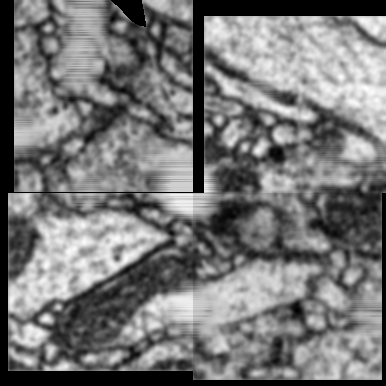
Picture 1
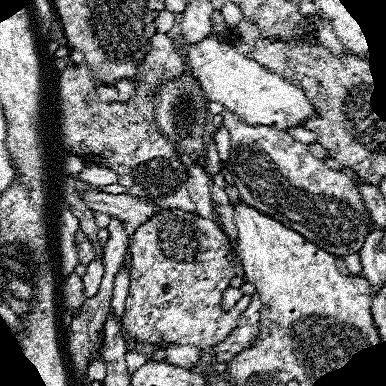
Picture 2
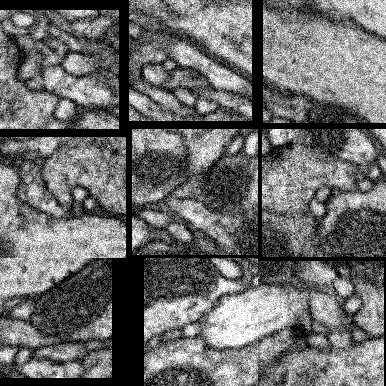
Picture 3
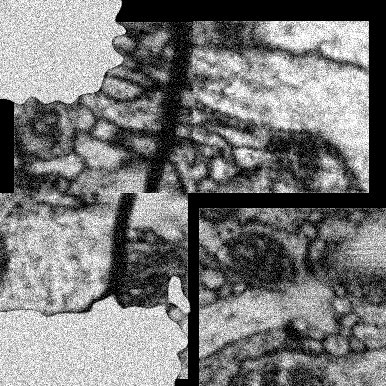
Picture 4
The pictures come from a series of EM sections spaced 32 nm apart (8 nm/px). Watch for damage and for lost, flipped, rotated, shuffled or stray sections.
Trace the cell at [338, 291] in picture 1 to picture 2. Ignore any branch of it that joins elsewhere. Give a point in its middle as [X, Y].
[196, 25]

